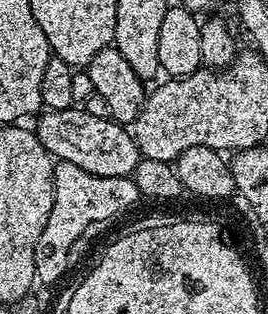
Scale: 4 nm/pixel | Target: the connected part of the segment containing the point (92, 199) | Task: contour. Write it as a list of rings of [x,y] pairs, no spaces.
[[[71,161],[54,162],[51,213],[47,216],[47,225],[43,225],[39,245],[35,245],[36,282],[59,282],[69,267],[69,254],[84,237],[85,230],[131,210],[136,203],[139,203],[139,196],[132,178],[95,177],[95,173],[87,173],[87,169],[71,165]]]

